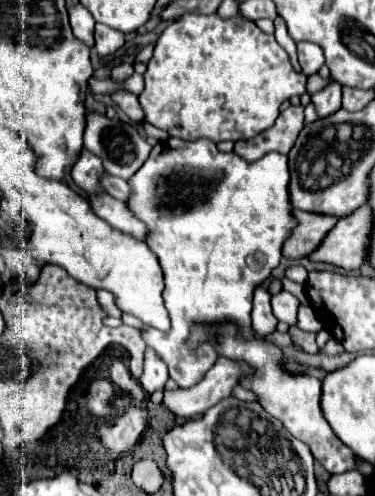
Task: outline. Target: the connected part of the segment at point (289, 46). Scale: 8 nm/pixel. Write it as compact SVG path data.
M276 18L274 24L276 24L276 40L278 40L278 44L280 44L284 50L288 50L288 54L290 54L290 62L293 68L300 72L301 67L298 63L296 42L290 38L290 34L288 34L286 24L284 24L282 18Z

